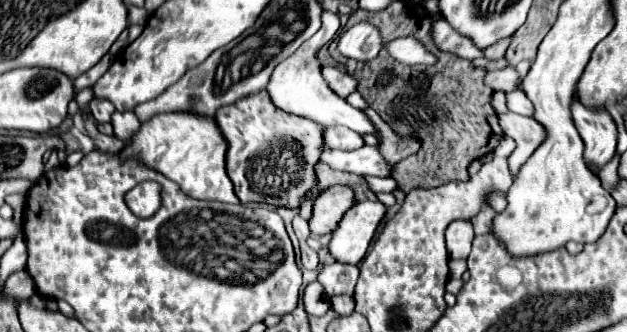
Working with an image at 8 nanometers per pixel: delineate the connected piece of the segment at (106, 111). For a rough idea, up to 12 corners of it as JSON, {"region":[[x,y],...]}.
{"region":[[92,100],[90,112],[98,122],[110,120],[114,104]]}

